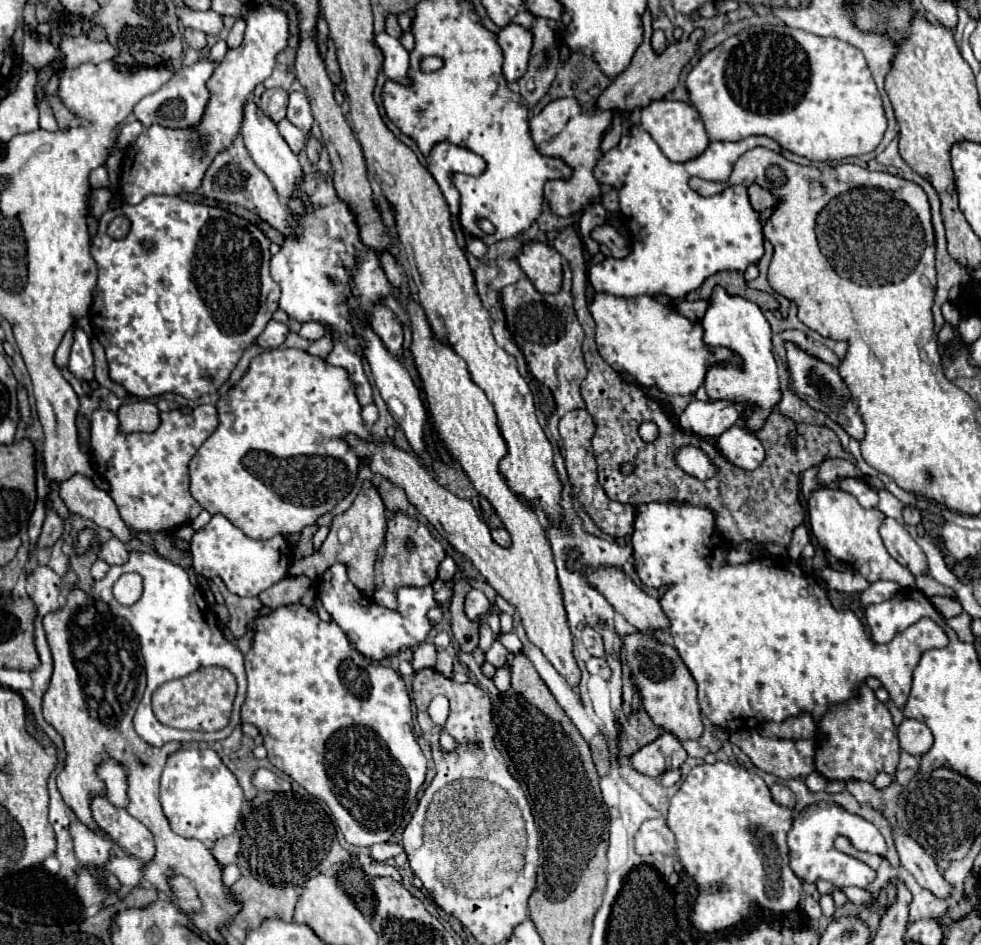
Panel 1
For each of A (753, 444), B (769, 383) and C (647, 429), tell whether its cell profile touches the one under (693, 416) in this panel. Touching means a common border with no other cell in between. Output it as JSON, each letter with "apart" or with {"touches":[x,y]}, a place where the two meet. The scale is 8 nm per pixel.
{"A":{"touches":[726,429]},"B":{"touches":[729,401]},"C":"apart"}

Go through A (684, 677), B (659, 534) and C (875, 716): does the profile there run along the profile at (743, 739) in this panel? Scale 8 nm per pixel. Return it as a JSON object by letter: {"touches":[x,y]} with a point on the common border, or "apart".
{"A":"apart","B":{"touches":[743,728]},"C":{"touches":[814,755]}}

